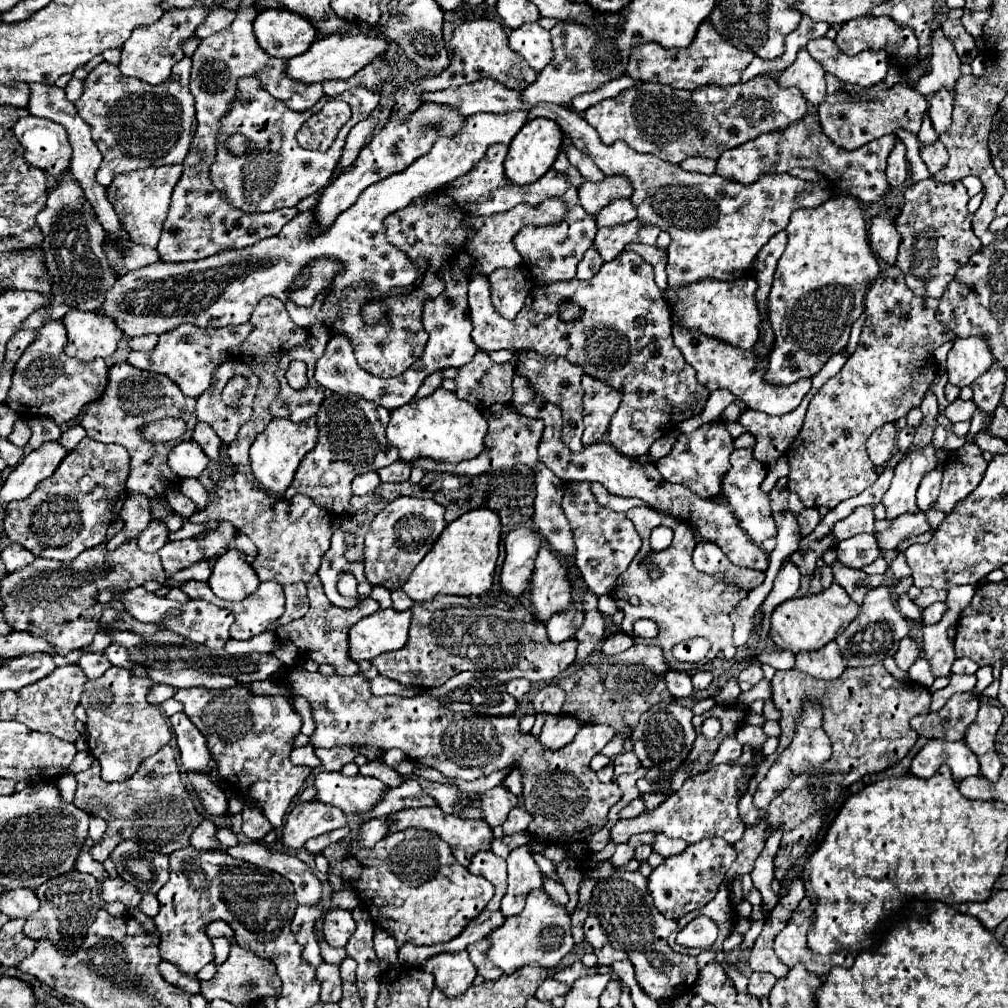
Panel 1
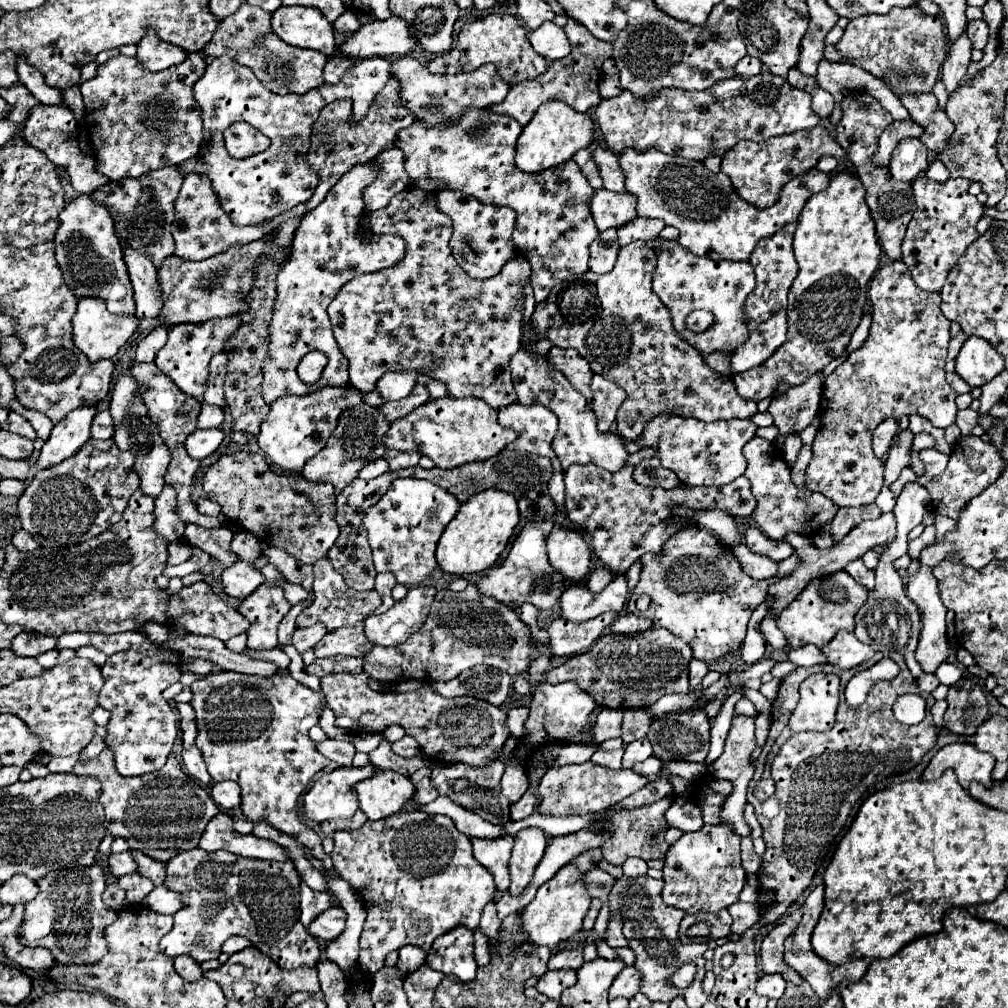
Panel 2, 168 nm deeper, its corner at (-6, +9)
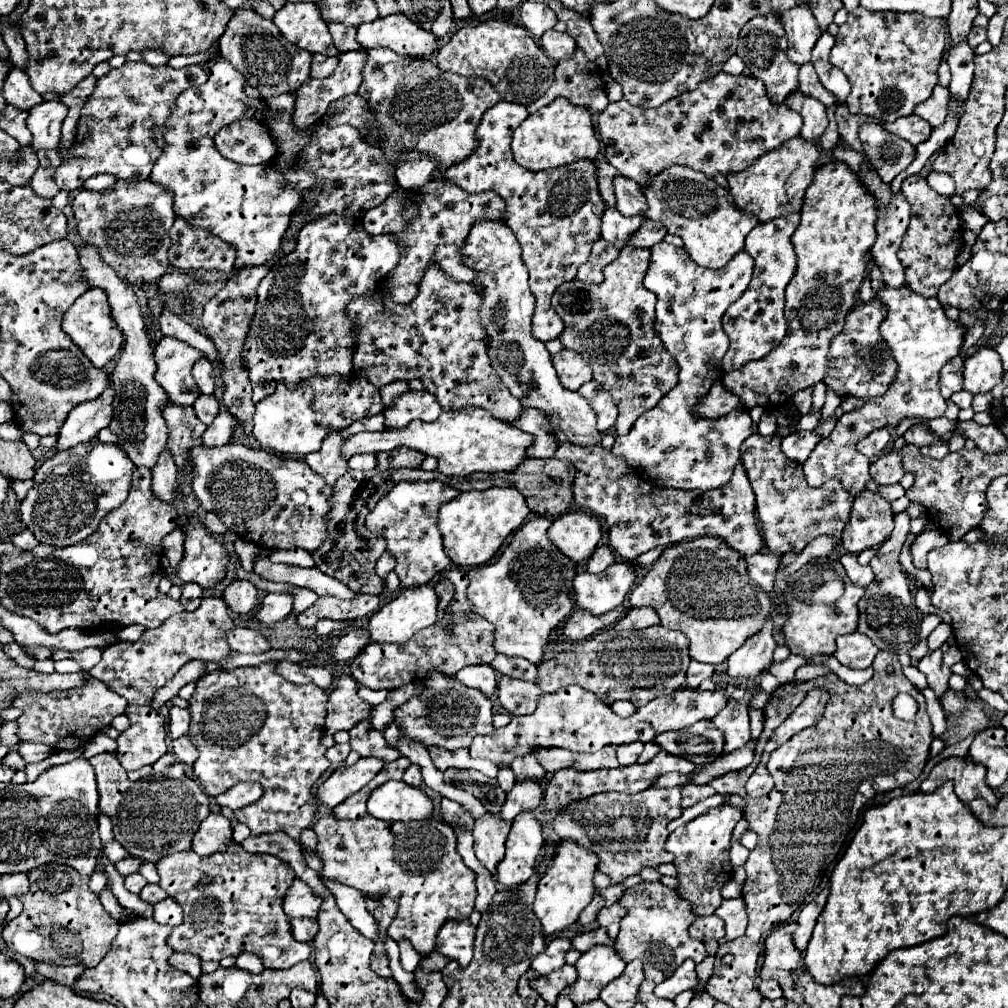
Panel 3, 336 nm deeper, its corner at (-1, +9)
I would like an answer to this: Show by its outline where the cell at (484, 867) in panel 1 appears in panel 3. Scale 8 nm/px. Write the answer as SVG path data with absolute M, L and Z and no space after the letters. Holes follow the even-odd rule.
M486 814L474 824L474 852L476 858L494 874L494 866L504 856L504 842L510 832L510 822L496 814Z

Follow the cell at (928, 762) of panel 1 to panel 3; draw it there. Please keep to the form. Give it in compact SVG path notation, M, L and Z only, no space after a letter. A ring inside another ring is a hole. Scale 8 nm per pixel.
M946 758L934 766L930 776L922 782L920 792L934 792L940 784L946 780L952 780L956 786L956 796L964 802L970 804L974 798L984 798L992 808L998 804L998 796L994 794L992 788L986 786L984 782L986 768L980 764L974 764L964 758Z

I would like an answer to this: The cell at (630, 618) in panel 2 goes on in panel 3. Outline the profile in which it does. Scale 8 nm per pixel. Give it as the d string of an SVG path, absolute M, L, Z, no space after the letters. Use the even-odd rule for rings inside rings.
M632 608L624 618L620 618L614 628L616 630L642 630L660 624L660 618L654 608Z

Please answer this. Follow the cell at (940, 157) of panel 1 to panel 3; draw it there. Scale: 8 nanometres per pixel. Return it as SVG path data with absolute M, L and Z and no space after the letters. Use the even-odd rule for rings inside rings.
M936 84L932 96L926 102L918 104L918 108L914 110L914 114L918 114L920 118L928 120L936 128L936 126L940 126L944 122L944 118L948 114L948 102L950 102L948 88Z

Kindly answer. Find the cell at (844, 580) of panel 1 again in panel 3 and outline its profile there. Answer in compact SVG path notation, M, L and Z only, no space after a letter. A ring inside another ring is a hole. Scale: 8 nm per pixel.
M844 554L840 558L840 562L846 568L846 574L852 580L852 584L856 584L856 586L868 586L874 580L872 568L870 566L860 566L856 558L858 558L856 554Z

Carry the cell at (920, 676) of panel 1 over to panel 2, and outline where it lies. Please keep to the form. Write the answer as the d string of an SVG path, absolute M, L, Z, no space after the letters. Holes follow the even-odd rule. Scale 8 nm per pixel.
M945 662L945 664L939 664L937 666L939 670L935 670L935 676L941 684L953 684L961 678L961 670L957 664L951 664L951 662Z

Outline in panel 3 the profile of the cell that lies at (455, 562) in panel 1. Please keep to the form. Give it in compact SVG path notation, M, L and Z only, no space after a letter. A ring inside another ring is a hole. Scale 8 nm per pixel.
M488 488L460 492L454 500L444 504L438 512L438 528L442 532L444 550L456 566L480 566L494 558L514 530L522 526L530 514L524 496L516 488Z

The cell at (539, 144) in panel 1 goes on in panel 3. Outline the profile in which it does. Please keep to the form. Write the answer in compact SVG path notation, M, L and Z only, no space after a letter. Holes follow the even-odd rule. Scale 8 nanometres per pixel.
M558 98L552 104L540 108L538 112L530 114L526 122L522 122L514 130L512 152L520 166L540 172L570 164L580 158L596 158L600 150L600 142L594 136L594 126L588 108L574 106L566 98Z

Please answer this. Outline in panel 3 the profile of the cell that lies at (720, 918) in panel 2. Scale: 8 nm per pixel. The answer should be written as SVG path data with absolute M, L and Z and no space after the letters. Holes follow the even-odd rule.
M715 914L698 917L698 920L690 926L690 936L694 936L696 940L702 940L702 942L720 940L725 936L725 926Z

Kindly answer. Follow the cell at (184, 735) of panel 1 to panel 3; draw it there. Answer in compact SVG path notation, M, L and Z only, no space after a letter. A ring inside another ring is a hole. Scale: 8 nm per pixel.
M172 706L170 714L168 714L168 730L170 730L170 738L176 740L180 736L184 736L188 732L190 726L190 714L186 708L178 708Z

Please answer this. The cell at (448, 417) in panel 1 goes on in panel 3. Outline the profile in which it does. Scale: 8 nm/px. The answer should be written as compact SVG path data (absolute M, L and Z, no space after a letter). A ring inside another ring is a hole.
M464 408L458 412L442 412L438 420L430 424L422 424L422 420L414 420L410 428L400 428L394 432L358 432L346 438L342 444L340 456L350 460L360 452L390 452L394 448L418 448L426 456L434 456L438 460L438 472L444 476L470 476L474 472L496 474L496 472L514 472L520 462L526 458L526 448L532 446L534 436L522 432L516 426L502 424L492 418L490 412L480 408Z

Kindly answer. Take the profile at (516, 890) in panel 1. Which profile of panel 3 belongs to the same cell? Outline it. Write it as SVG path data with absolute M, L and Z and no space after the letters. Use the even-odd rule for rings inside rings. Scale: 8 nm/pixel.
M522 812L512 822L506 838L506 856L496 866L496 882L502 886L516 886L534 874L534 860L542 848L542 826L534 812Z

